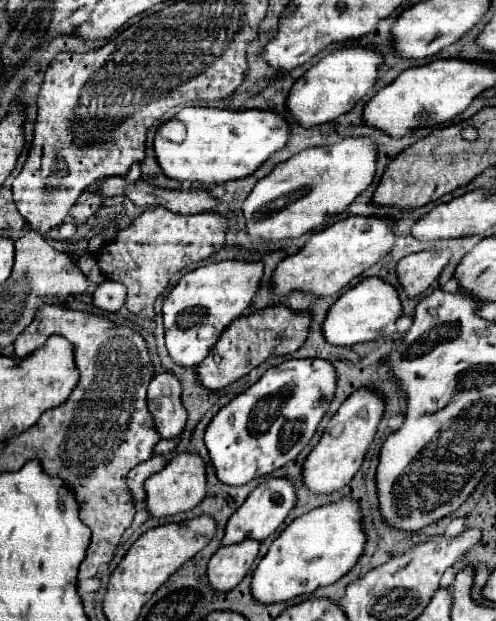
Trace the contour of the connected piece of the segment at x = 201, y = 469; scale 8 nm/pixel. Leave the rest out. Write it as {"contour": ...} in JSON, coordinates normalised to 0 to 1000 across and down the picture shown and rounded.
{"contour":[[[387,728],[359,731],[339,744],[339,750],[290,776],[294,789],[294,818],[302,831],[347,831],[355,824],[375,824],[399,815],[415,795],[415,744]]]}

